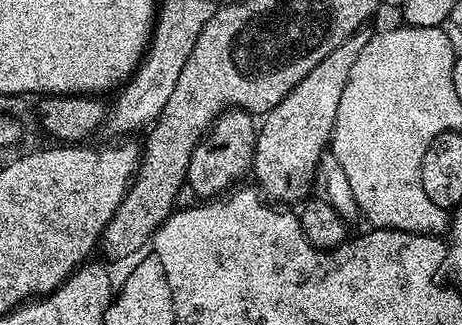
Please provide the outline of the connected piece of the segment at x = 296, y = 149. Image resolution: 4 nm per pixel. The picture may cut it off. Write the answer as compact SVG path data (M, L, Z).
M366 28L352 32L344 44L328 52L328 56L324 56L324 60L320 60L320 64L316 64L316 68L312 68L312 72L308 72L308 76L304 76L304 80L300 80L300 84L296 84L296 88L265 115L263 122L266 123L263 126L261 123L254 149L252 178L254 174L261 193L271 203L301 203L311 193L316 168L334 137L336 108L340 108L344 84L348 84L352 64L360 60L360 52L364 52L364 44L368 44L370 36L371 31Z

